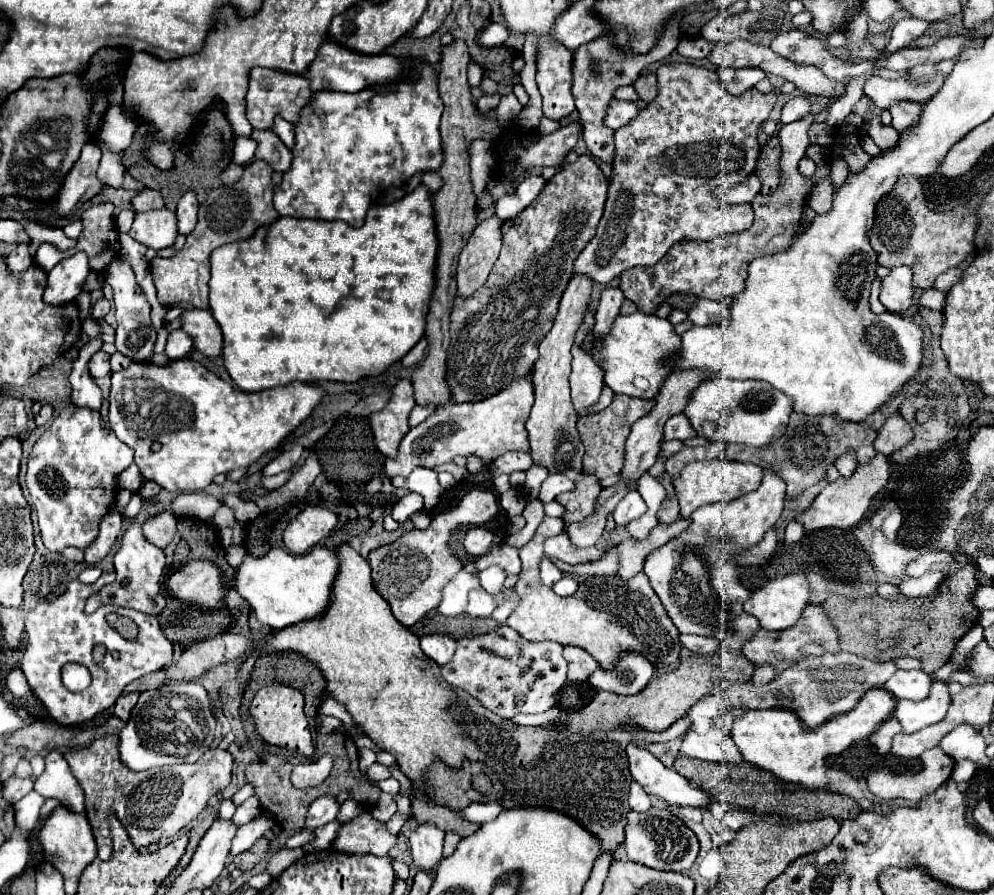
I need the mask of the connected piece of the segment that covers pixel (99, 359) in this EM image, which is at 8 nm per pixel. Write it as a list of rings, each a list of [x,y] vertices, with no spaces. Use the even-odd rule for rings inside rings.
[[[97,351],[95,357],[91,357],[89,361],[89,369],[91,369],[91,375],[93,377],[105,377],[111,373],[111,365],[109,365],[109,353],[105,351]]]

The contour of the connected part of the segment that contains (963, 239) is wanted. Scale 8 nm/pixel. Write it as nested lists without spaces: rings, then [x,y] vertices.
[[[901,177],[891,193],[887,193],[875,209],[875,225],[871,231],[871,247],[877,253],[877,263],[885,267],[907,265],[913,271],[913,287],[933,287],[937,275],[959,265],[975,247],[975,219],[969,207],[959,207],[949,213],[933,213],[923,201],[921,183],[915,177]]]

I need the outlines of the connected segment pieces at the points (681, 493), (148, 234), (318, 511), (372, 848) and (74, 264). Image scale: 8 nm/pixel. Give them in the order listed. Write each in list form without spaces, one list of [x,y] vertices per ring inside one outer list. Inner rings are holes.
[[[711,459],[711,461],[693,461],[683,467],[679,477],[673,481],[677,501],[681,507],[681,515],[689,517],[695,509],[707,503],[727,503],[749,491],[755,491],[761,483],[763,469],[755,463],[727,461],[727,459]]]
[[[167,207],[137,213],[129,235],[153,249],[171,247],[177,237],[177,215]]]
[[[305,507],[295,521],[283,533],[283,541],[289,551],[305,553],[313,545],[317,545],[323,537],[327,537],[337,525],[337,515],[325,507]]]
[[[361,813],[353,821],[339,827],[333,849],[343,853],[373,853],[385,855],[395,845],[395,835],[385,829],[385,823],[373,819],[371,813]]]
[[[75,253],[59,265],[55,265],[47,273],[47,289],[45,289],[45,303],[63,305],[65,301],[73,301],[81,291],[87,275],[91,273],[89,261],[85,253]]]

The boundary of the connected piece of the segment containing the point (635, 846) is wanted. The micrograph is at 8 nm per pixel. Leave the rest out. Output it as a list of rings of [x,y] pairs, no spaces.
[[[651,807],[645,813],[629,811],[623,847],[625,847],[627,859],[651,869],[659,869],[659,871],[685,873],[691,869],[691,865],[695,863],[699,855],[699,841],[695,833],[677,815],[659,807]]]

